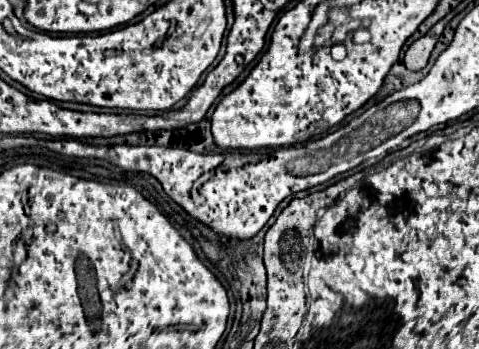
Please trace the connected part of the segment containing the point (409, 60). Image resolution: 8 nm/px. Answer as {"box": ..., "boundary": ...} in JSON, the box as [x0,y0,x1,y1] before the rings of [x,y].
{"box":[403,16,449,70],"boundary":[[[447,16],[447,18],[441,18],[425,36],[421,36],[419,40],[415,40],[415,42],[407,48],[403,62],[405,62],[405,66],[407,66],[409,70],[421,70],[421,68],[425,68],[425,64],[427,64],[427,60],[429,60],[429,54],[431,54],[431,50],[435,48],[439,36],[443,34],[443,28],[447,26],[447,22],[449,22],[449,16]]]}

